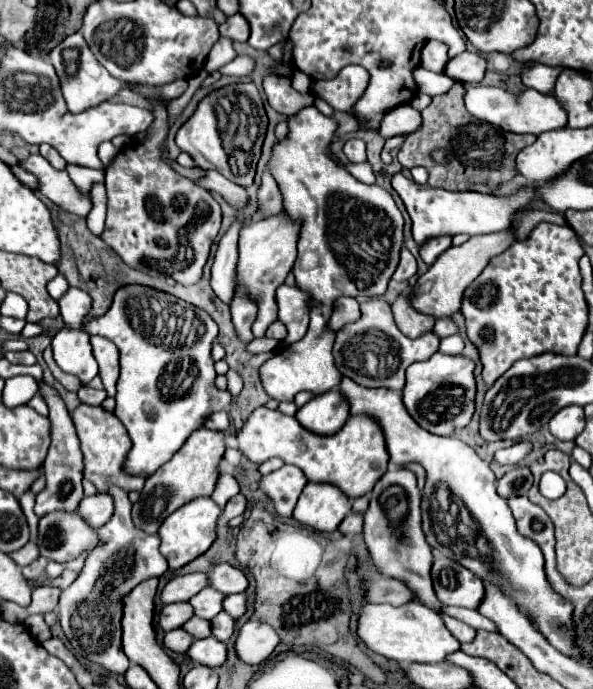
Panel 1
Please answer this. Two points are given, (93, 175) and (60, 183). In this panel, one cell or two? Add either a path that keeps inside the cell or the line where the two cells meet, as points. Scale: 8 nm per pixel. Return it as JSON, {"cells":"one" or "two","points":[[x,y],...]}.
{"cells":"two","points":[[65,170],[68,173],[68,176],[71,178],[71,181],[74,182],[74,184],[77,186],[77,189],[80,189],[84,194],[89,195]]}

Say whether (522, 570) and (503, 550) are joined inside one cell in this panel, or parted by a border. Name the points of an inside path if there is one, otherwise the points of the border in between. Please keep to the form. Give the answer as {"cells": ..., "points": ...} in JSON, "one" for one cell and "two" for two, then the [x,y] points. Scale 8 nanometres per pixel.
{"cells":"one","points":[[510,562]]}

